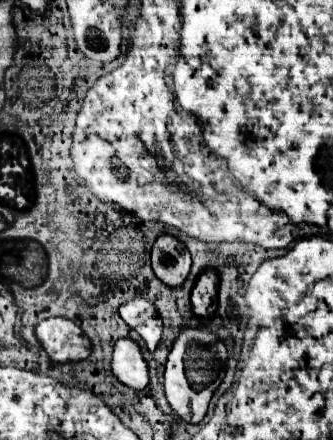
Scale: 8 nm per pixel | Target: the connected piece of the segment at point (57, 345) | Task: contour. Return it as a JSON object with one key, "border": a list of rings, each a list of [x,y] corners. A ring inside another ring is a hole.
{"border":[[[47,318],[37,324],[35,332],[37,332],[41,346],[47,350],[53,362],[77,362],[77,356],[85,358],[91,354],[91,340],[83,334],[83,330],[75,322],[67,318]]]}

